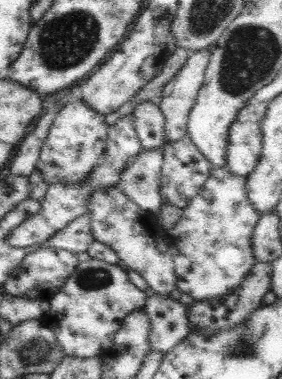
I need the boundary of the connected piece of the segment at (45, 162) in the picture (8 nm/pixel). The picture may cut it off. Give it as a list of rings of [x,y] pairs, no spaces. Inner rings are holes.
[[[76,91],[69,93],[63,107],[53,115],[47,139],[42,143],[39,161],[35,170],[39,170],[44,179],[51,184],[77,184],[85,180],[91,170],[99,165],[107,145],[109,125],[105,123],[105,115],[87,107],[87,102],[79,98]]]

